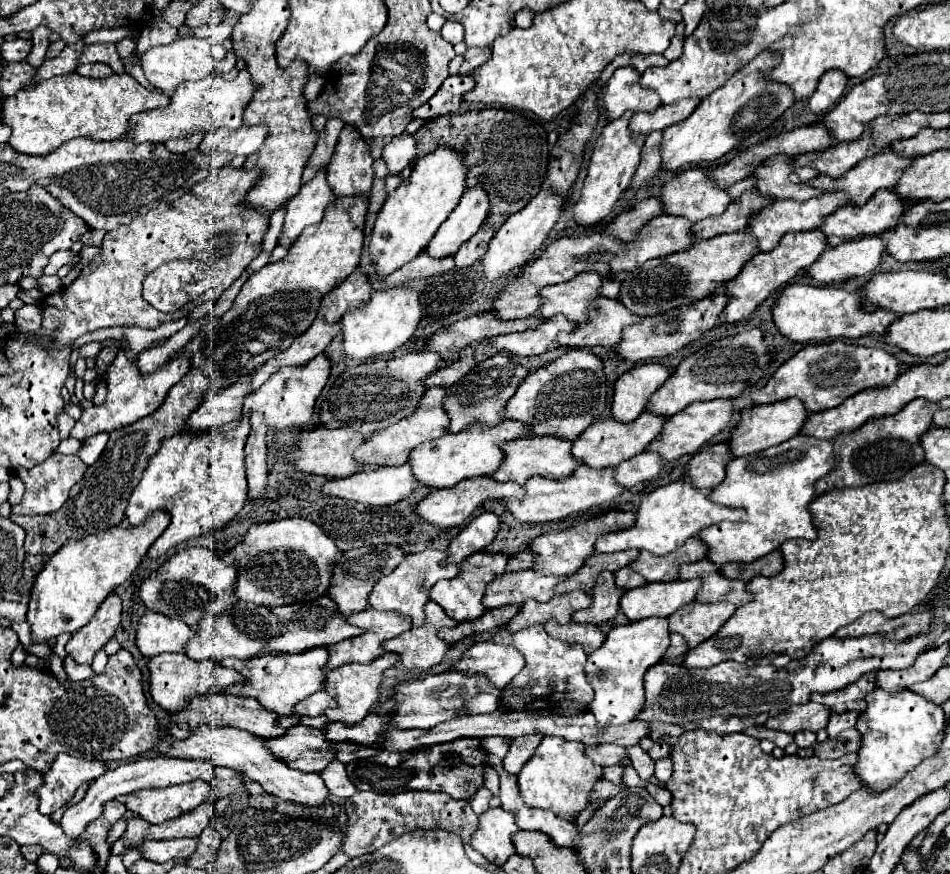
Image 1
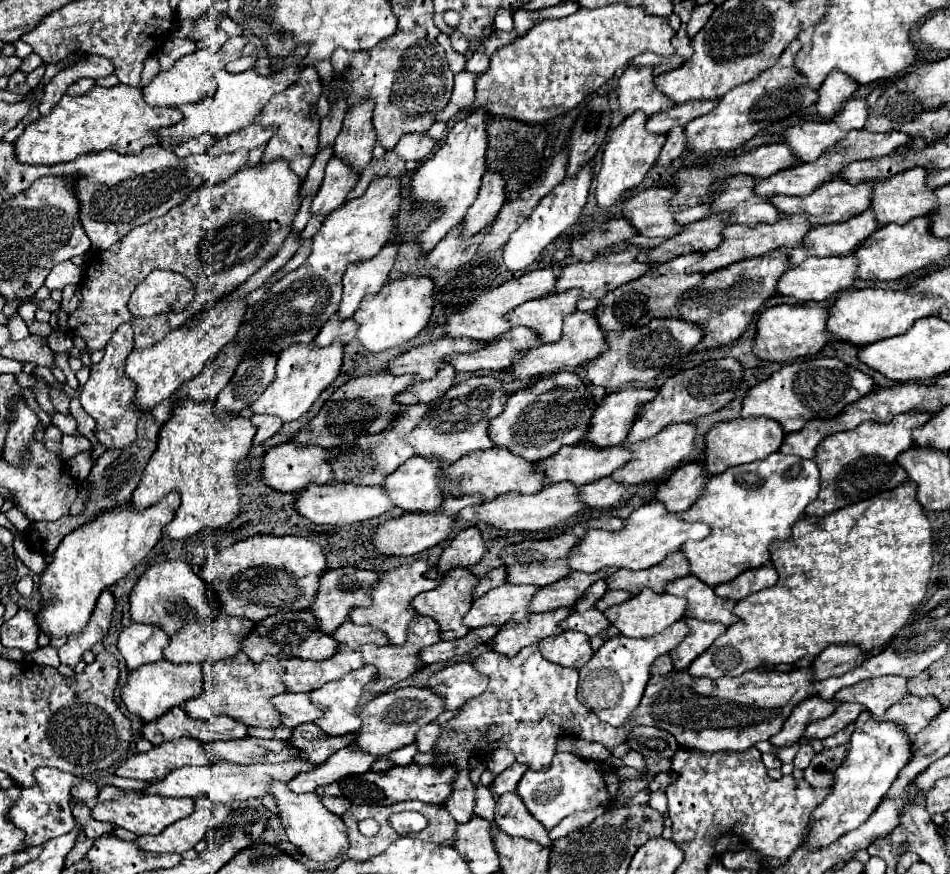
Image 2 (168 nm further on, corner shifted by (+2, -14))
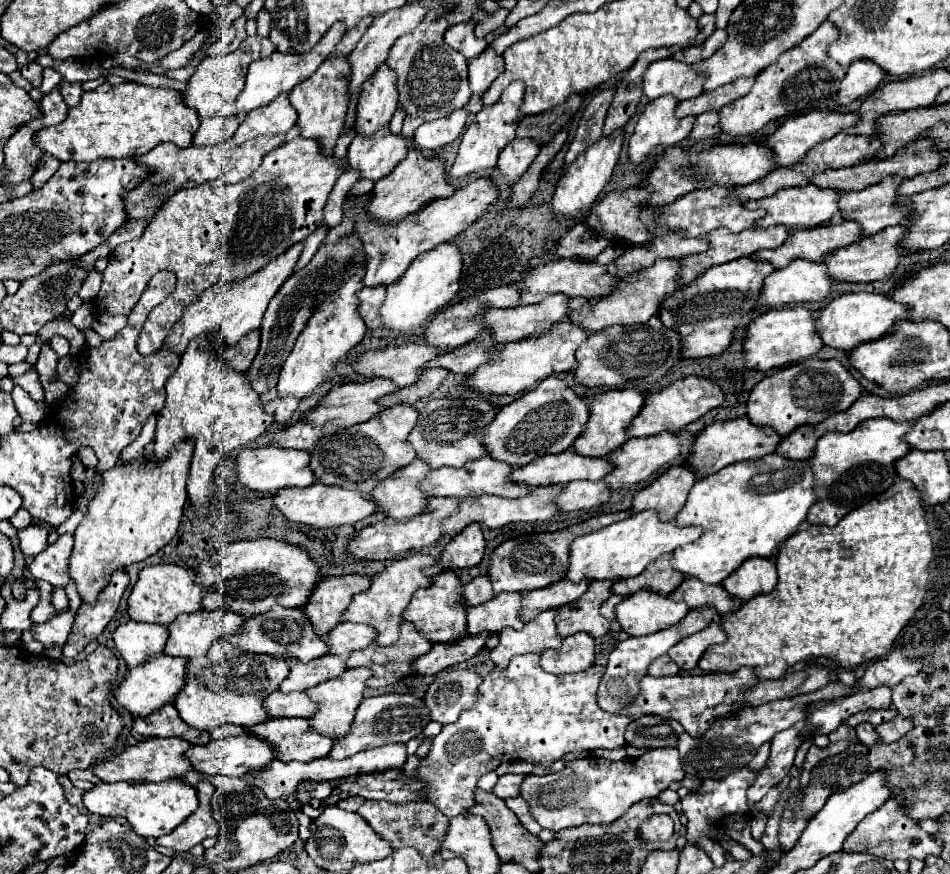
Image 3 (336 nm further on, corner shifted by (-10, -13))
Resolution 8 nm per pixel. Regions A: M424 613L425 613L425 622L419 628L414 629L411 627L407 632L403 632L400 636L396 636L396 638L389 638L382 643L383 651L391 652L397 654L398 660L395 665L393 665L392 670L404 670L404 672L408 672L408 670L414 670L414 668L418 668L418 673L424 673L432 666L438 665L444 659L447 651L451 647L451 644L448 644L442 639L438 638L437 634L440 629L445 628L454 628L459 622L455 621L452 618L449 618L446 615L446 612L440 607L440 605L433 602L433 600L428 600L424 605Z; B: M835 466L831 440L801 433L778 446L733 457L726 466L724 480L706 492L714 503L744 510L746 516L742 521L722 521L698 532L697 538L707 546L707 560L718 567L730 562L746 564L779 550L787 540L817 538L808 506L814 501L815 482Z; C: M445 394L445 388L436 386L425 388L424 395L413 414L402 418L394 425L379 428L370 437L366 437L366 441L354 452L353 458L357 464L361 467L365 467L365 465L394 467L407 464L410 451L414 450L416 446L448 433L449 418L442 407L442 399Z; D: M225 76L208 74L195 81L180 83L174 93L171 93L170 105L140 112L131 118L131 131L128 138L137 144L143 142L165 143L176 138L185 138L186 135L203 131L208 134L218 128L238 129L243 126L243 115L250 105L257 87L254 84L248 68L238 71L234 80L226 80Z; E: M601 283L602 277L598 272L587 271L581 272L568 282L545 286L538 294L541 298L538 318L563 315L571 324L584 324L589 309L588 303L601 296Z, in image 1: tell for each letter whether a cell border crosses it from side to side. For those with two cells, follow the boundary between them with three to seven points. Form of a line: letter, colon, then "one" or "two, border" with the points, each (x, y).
A: one
B: one
C: one
D: one
E: one

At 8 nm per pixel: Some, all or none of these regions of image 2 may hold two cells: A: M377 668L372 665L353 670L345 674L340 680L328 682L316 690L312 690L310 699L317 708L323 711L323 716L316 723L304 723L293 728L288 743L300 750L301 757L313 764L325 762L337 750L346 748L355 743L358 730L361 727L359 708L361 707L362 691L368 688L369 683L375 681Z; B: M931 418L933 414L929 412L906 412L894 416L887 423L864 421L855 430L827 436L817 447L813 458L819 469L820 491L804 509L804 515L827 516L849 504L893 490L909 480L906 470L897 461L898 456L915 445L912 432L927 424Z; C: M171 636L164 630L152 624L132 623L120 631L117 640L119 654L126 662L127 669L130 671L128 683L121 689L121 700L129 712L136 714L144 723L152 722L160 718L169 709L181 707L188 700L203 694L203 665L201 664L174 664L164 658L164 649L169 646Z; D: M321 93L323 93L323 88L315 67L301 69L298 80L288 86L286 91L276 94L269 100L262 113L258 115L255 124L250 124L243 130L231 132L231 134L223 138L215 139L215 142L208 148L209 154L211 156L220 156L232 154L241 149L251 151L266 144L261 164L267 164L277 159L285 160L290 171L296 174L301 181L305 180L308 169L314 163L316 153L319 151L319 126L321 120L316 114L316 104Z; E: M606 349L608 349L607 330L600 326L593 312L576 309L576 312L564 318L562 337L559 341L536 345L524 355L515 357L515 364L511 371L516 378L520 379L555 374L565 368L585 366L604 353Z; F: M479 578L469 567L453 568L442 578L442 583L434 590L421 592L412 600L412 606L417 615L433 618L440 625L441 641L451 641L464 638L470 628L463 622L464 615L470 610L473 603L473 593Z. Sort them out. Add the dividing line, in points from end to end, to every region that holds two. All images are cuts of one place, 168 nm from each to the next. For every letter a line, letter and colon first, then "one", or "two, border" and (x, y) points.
A: two, border (315, 724), (329, 735), (356, 733)
B: one
C: two, border (164, 660), (160, 659), (144, 663), (130, 671)
D: two, border (255, 122), (263, 126), (272, 126), (275, 129), (267, 144)
E: one
F: one

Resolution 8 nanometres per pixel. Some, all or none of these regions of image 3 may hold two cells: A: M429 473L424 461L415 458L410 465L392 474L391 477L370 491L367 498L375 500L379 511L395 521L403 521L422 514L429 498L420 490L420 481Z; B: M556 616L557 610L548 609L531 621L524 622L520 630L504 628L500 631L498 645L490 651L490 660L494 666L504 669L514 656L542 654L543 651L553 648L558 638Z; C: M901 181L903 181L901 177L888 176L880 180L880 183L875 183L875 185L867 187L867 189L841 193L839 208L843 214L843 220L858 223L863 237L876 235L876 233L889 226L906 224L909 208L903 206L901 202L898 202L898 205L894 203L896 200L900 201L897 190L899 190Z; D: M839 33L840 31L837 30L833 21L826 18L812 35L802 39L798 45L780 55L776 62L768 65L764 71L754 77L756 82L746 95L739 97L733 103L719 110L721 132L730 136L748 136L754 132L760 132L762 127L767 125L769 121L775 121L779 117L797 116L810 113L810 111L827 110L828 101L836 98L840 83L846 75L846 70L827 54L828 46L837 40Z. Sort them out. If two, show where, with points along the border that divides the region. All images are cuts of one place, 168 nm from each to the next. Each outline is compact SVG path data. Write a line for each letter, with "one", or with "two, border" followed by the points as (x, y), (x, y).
A: one
B: one
C: one
D: one

